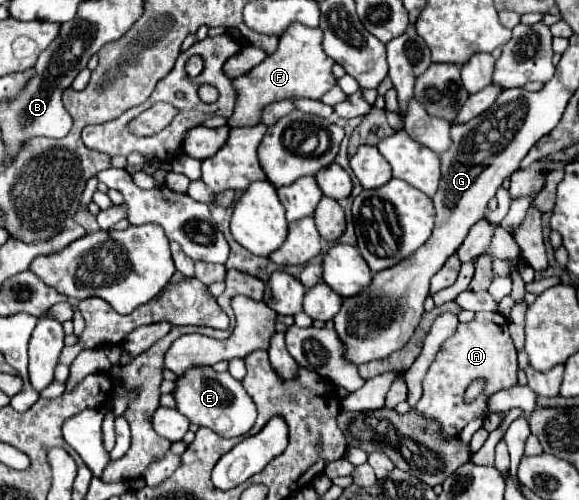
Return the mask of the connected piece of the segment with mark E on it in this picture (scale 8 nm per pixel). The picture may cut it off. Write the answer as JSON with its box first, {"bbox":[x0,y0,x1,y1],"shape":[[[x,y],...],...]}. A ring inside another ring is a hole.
{"bbox":[173,368,257,438],"shape":[[[189,368],[187,374],[175,380],[173,398],[177,410],[189,418],[191,424],[207,426],[223,438],[237,438],[251,430],[257,418],[255,402],[243,392],[241,382],[237,382],[229,372],[215,372],[213,368]]]}

